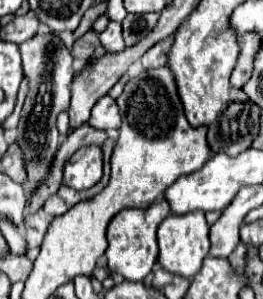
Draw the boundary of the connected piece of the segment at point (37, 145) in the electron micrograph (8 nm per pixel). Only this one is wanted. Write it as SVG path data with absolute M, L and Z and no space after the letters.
M54 32L36 34L28 42L22 42L20 54L22 54L24 76L28 80L30 90L28 90L28 96L26 96L22 114L20 114L16 142L20 144L24 158L26 158L28 190L32 192L36 184L48 174L50 162L56 154L56 148L60 142L60 134L56 130L56 116L62 110L68 110L70 106L70 84L74 78L74 68L72 68L70 50L64 46L64 42Z

